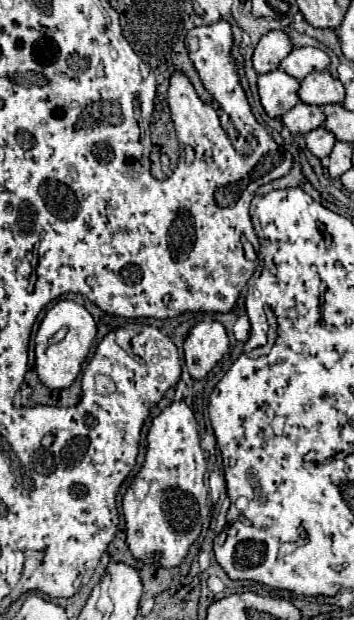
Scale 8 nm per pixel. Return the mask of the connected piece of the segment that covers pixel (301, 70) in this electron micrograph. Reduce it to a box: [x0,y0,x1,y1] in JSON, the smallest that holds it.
[280,48,330,80]

